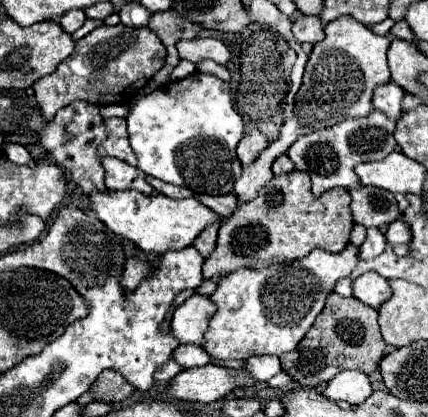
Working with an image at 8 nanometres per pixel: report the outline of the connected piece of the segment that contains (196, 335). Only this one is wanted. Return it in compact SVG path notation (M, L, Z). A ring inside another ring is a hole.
M193 295L183 305L179 305L171 319L171 331L183 345L203 347L203 335L209 327L211 317L215 315L215 305L209 297Z

